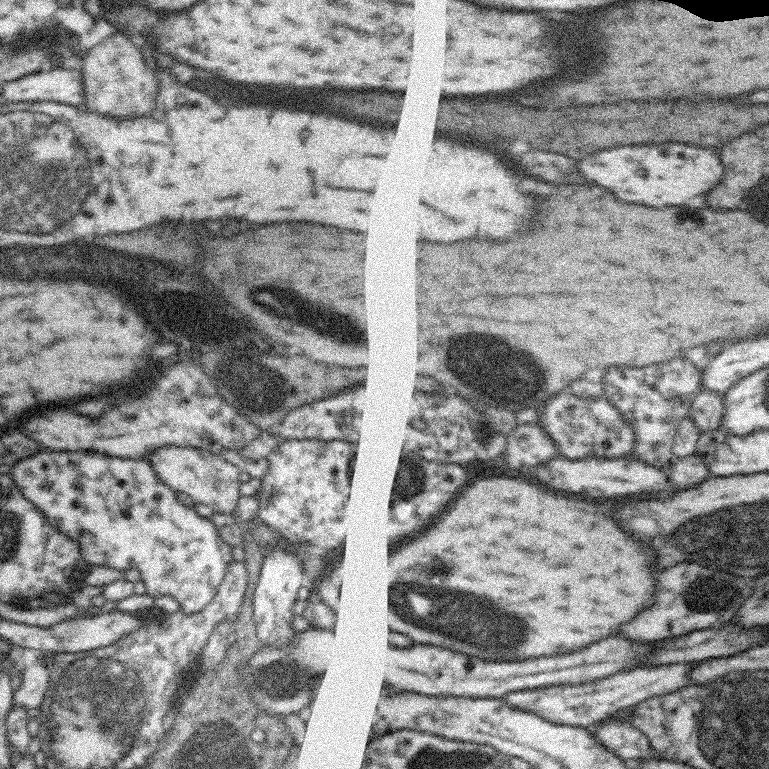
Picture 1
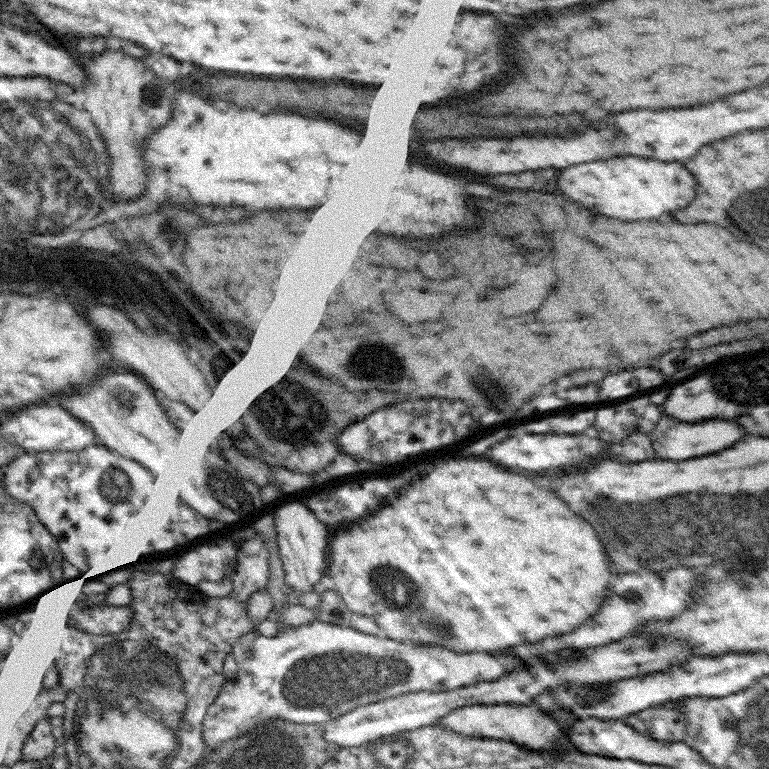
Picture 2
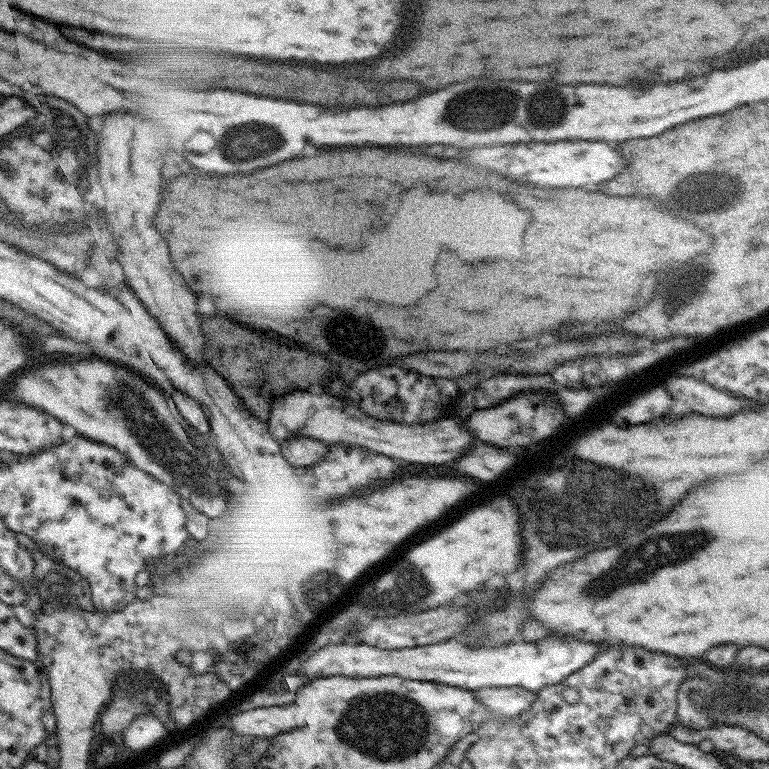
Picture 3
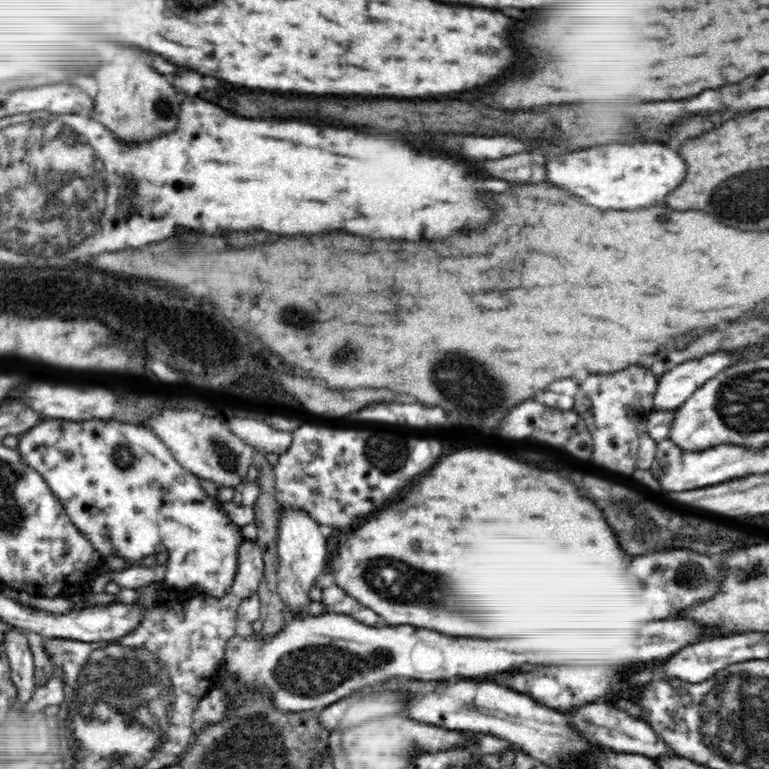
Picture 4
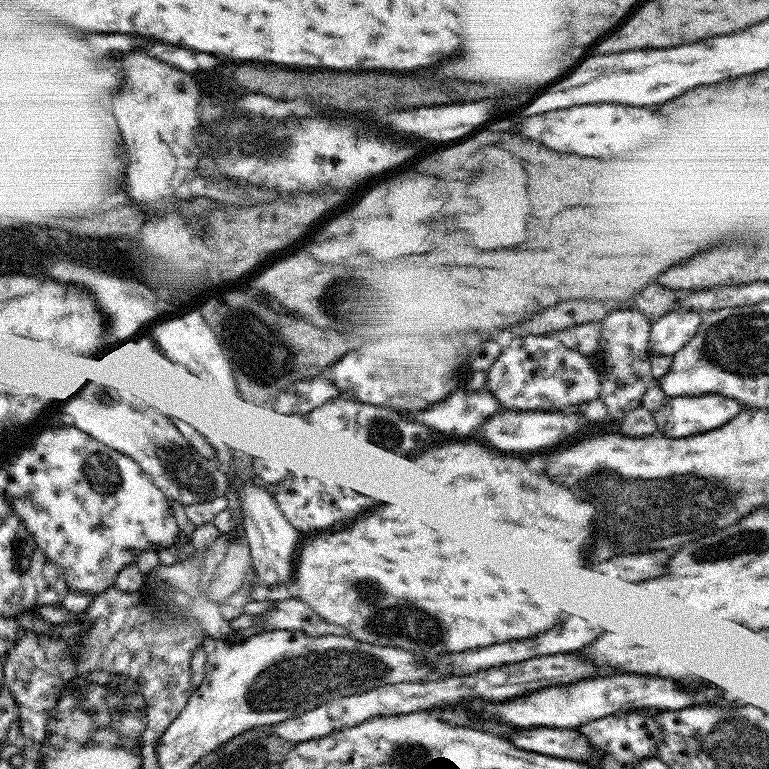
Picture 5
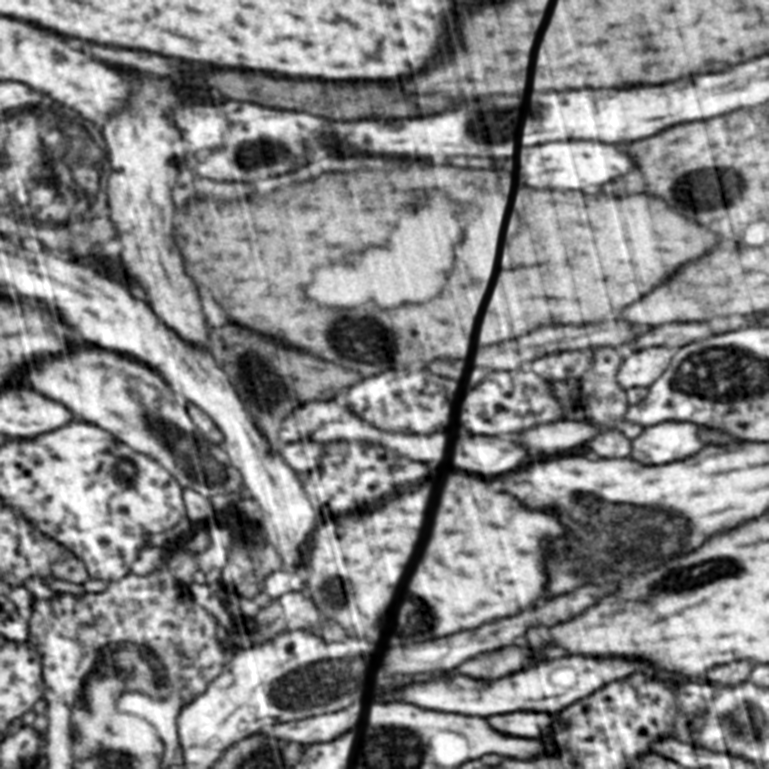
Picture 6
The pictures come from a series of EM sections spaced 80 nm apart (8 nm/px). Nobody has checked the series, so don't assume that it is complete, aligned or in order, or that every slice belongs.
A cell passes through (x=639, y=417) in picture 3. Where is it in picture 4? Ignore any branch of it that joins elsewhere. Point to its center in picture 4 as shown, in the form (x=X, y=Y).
(x=679, y=471)

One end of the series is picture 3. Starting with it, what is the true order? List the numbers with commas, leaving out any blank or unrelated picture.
3, 6, 5, 2, 4, 1

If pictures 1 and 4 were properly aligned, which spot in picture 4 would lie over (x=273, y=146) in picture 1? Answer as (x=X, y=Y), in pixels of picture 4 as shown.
(x=299, y=161)

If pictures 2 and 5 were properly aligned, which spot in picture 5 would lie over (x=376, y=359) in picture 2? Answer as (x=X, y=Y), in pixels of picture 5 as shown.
(x=354, y=299)

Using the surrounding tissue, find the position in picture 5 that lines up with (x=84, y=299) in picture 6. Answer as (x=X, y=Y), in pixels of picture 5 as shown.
(x=98, y=284)

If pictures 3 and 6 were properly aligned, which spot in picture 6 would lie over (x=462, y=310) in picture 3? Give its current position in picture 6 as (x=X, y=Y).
(x=468, y=309)

